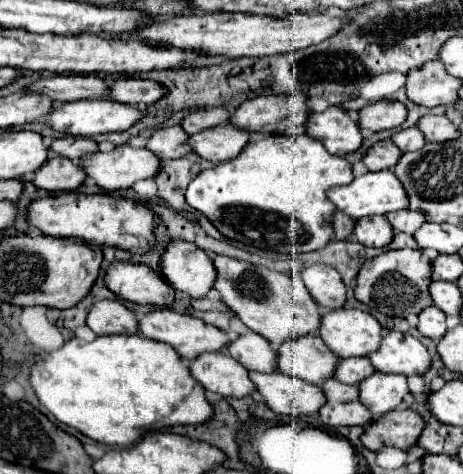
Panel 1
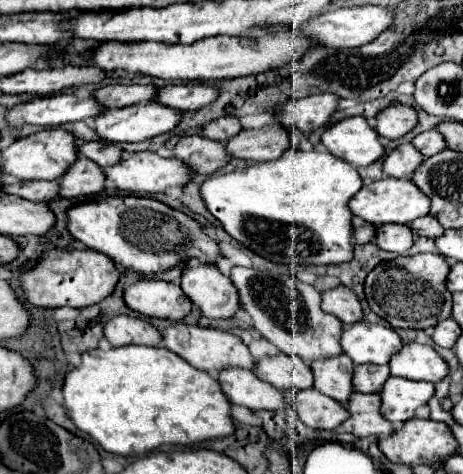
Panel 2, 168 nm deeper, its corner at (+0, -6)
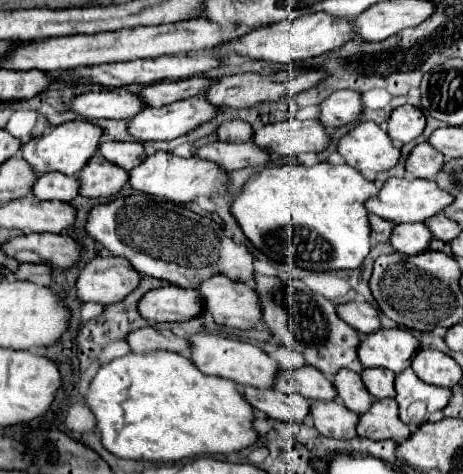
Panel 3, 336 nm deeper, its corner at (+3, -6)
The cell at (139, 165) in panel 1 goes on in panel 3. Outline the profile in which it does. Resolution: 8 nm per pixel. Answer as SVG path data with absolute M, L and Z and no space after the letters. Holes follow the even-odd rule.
M154 152L150 156L144 158L142 164L138 164L136 168L132 168L128 172L128 184L144 194L150 196L158 196L158 198L166 198L172 202L190 202L196 196L206 196L210 198L214 192L224 192L226 190L226 180L228 174L222 172L218 168L216 174L216 164L208 162L208 160L200 160L200 158L180 158L174 156L170 152Z

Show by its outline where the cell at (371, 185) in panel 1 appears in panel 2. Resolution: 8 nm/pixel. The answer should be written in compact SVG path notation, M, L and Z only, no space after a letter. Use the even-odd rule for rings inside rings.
M383 178L369 186L363 186L349 202L349 208L355 216L361 216L363 220L381 226L381 224L409 224L421 216L429 214L431 200L419 192L419 188L409 178Z

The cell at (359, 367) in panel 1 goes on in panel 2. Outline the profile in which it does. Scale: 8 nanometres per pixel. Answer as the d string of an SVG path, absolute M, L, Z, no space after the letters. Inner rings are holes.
M361 364L355 368L353 376L353 388L355 392L371 394L381 392L385 380L389 378L389 366L377 366L377 364Z

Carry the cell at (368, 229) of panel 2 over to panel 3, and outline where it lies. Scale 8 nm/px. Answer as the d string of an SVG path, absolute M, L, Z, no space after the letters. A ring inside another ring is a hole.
M368 216L368 220L370 220L370 228L372 228L370 236L376 242L386 242L390 238L390 232L392 232L394 224L390 224L390 222L386 222L386 220L378 218L378 216Z

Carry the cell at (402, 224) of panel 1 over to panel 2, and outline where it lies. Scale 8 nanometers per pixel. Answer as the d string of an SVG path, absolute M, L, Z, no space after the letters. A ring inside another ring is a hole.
M427 214L427 216L423 216L423 218L415 220L415 222L411 222L409 228L411 228L417 236L429 236L429 238L439 238L439 236L443 236L443 232L445 232L445 228L443 228L443 226L435 220L435 216L431 216L431 214Z

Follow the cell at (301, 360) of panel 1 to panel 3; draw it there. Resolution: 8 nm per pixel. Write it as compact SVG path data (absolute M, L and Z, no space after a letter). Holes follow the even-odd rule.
M338 370L338 374L332 380L338 400L352 412L360 414L366 412L368 404L372 404L372 396L368 394L368 390L364 388L360 374L352 372L352 370Z

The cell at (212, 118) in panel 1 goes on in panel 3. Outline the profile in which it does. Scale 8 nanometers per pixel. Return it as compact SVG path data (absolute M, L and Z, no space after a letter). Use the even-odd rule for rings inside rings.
M228 120L218 126L216 136L222 142L246 142L252 138L252 126L244 120Z

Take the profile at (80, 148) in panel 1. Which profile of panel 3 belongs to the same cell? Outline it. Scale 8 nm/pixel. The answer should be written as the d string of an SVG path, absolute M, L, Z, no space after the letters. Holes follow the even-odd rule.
M104 140L98 148L100 156L124 170L132 170L136 164L144 160L144 148L140 142L114 142Z

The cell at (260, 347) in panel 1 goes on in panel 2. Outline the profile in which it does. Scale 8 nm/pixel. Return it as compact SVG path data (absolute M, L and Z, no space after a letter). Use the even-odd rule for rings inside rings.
M269 356L257 362L253 370L261 380L273 384L279 390L291 390L301 392L307 388L313 388L313 372L311 366L307 366L297 356Z

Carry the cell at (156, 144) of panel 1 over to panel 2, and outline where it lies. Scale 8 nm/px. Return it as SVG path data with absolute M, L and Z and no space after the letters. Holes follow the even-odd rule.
M197 134L181 138L175 146L173 156L189 164L189 168L193 168L195 172L207 176L227 166L227 162L231 160L231 156L227 156L227 148L223 142L207 140L205 136Z

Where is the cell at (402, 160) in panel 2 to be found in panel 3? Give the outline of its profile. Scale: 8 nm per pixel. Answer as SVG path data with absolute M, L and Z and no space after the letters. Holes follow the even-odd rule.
M426 142L412 148L412 152L404 164L404 168L410 176L424 178L424 180L432 180L432 176L436 176L436 172L440 172L442 166L444 166L444 156L440 156L440 152L436 152Z

